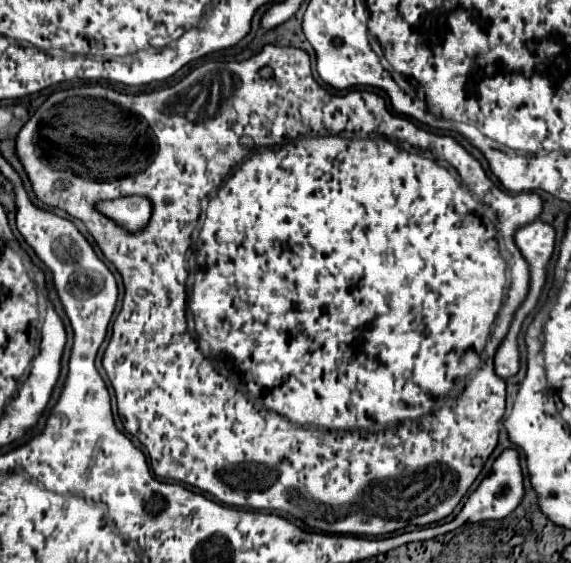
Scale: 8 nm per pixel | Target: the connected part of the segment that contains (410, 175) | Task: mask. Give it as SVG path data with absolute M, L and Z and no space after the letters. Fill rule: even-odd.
M265 45L265 47L263 47L263 51L261 51L261 53L257 53L257 55L253 55L253 57L251 57L251 59L245 59L245 61L209 61L209 63L205 63L205 65L201 65L201 67L197 67L197 69L193 69L193 71L191 71L191 75L187 75L187 77L185 77L185 79L181 79L181 81L179 81L179 83L177 83L177 85L173 85L173 87L167 87L167 89L161 89L161 91L153 91L153 93L145 93L145 95L119 95L119 93L117 93L117 91L113 91L113 89L109 89L109 87L103 87L103 85L81 85L81 87L71 87L71 89L65 89L65 91L57 91L57 93L53 93L53 95L51 95L51 97L47 97L47 101L45 101L45 103L43 103L43 105L41 105L41 107L39 107L39 109L37 109L37 111L35 111L35 115L33 115L33 117L31 117L31 119L29 119L29 121L27 121L27 123L25 123L25 127L23 127L23 129L21 129L21 131L19 131L19 135L17 135L17 153L19 153L19 157L21 157L21 161L23 161L23 167L25 167L25 171L27 171L27 175L29 175L29 179L31 179L31 183L33 183L33 189L35 189L35 195L37 195L37 197L39 197L39 199L41 199L41 201L43 201L43 203L47 203L47 205L53 205L53 207L59 207L59 209L63 209L63 211L67 211L67 213L69 213L69 215L73 215L73 217L77 217L77 219L81 219L81 221L83 221L83 223L85 223L85 225L87 225L87 229L89 229L89 233L91 233L91 235L93 235L93 239L95 239L95 241L97 241L97 245L99 245L99 247L101 247L101 251L103 251L103 253L105 253L105 257L107 257L107 259L109 259L109 261L111 261L111 263L113 263L113 265L115 265L115 267L117 267L117 271L119 271L119 273L121 273L121 277L123 277L123 283L125 283L125 297L123 297L123 309L121 309L121 313L119 313L119 315L117 315L117 319L115 319L115 323L113 323L113 335L111 335L111 341L109 341L109 345L107 345L107 349L105 349L105 355L103 355L103 367L105 367L105 371L107 371L107 377L109 377L109 381L111 381L111 385L113 385L113 389L115 389L115 397L117 397L117 407L119 407L119 417L121 417L121 421L123 421L123 427L125 427L125 431L127 431L127 433L131 433L131 435L135 435L135 437L137 437L137 439L139 439L139 441L141 441L141 443L143 443L143 445L145 445L145 449L147 449L147 453L149 453L149 457L151 457L151 463L153 463L153 471L155 471L155 475L157 475L157 477L163 477L163 479L167 479L167 477L171 477L171 479L175 479L175 481L181 481L181 483L187 483L187 485L193 485L193 487L197 487L197 489L201 489L201 491L205 491L205 493L211 493L211 495L213 495L213 497L217 497L217 499L219 499L219 501L221 501L221 503L225 503L225 505L233 505L233 507L251 507L251 509L271 509L271 511L281 511L281 513L287 513L287 515L291 515L291 517L295 517L295 519L299 519L299 521L303 521L303 523L305 523L305 525L307 525L307 527L313 527L313 529L321 529L321 531L325 531L325 533L345 533L345 535L373 535L373 537L375 537L375 535L387 535L387 533L393 533L393 531L399 531L399 529L405 529L405 527L423 527L423 525L429 525L429 523L437 523L437 521L441 521L441 519L445 519L445 517L447 517L447 515L451 515L451 513L453 513L453 509L455 509L455 507L457 507L457 503L459 503L459 501L461 501L461 499L463 499L463 495L465 495L465 493L467 493L467 491L469 491L469 487L471 487L471 485L473 485L473 481L475 481L475 479L477 479L477 475L479 475L479 473L481 473L481 469L483 469L483 463L485 463L485 461L487 461L487 457L489 457L489 455L491 455L491 451L493 451L493 449L495 449L495 445L497 445L497 439L499 439L499 421L501 421L501 417L503 417L503 413L505 413L505 379L501 379L501 377L497 377L497 373L495 373L495 367L493 367L493 357L495 357L495 353L497 353L497 347L499 347L499 345L501 345L501 341L503 341L503 339L505 339L505 335L507 335L507 332L508 332L508 330L509 330L509 327L510 327L510 324L511 324L511 321L513 321L513 317L515 317L515 311L517 311L517 309L519 309L519 305L521 305L521 303L523 303L523 301L525 301L525 297L527 297L527 293L529 293L529 275L527 275L527 271L529 271L529 269L527 269L527 263L525 263L525 257L523 257L523 255L521 255L521 251L519 251L519 247L517 247L517 245L515 245L515 237L513 237L513 235L515 235L515 231L517 231L517 229L521 229L521 227L525 227L525 225L529 225L529 223L533 223L533 221L535 221L535 219L539 219L539 215L541 215L541 211L543 211L543 199L541 199L541 197L539 197L539 195L537 195L537 193L519 193L519 195L509 195L509 193L507 193L507 191L503 191L503 189L499 189L499 187L497 187L497 185L495 185L495 183L493 183L493 181L491 181L491 179L489 179L489 177L487 177L487 173L485 173L485 169L483 169L483 165L481 165L481 163L479 163L479 161L477 161L477 159L475 159L475 157L473 157L473 155L471 155L471 153L469 153L469 151L467 151L467 149L465 149L465 147L463 147L463 145L459 145L459 143L457 143L457 141L455 141L455 139L453 139L453 137L449 137L449 135L435 135L435 133L431 133L431 131L425 131L425 129L419 129L419 127L417 127L417 125L415 125L415 123L413 123L413 121L409 121L409 119L407 119L407 117L399 117L399 115L397 115L397 117L395 117L395 115L393 115L393 113L389 113L389 111L387 111L387 107L385 107L385 103L383 103L383 97L381 97L381 95L377 95L377 93L371 93L371 91L349 91L349 93L345 93L345 95L333 95L333 93L329 93L329 91L327 91L327 89L323 89L323 87L321 87L321 85L319 85L319 83L317 83L317 81L315 81L315 79L313 79L313 73L311 73L311 59L309 59L309 55L307 55L307 53L305 53L305 51L303 51L303 49L295 49L295 47L275 47L275 45ZM263 67L269 67L269 69L271 69L271 75L267 75L267 77L263 77L263 73L261 73L261 71L263 71ZM243 137L249 137L249 139L251 139L251 141L253 141L253 147L247 147L247 145L243 145L243 141L241 141L241 139L243 139ZM397 139L407 139L407 141L409 141L409 143L411 143L411 145L413 145L413 147L415 147L415 149L405 149L405 147L403 147L403 145L399 145L399 143L395 143L395 141L397 141ZM214 193L215 193L215 197L211 197L211 199L209 199L209 207L207 207L207 215L205 215L205 221L203 221L203 229L201 229L201 231L199 231L199 239L201 239L201 245L199 245L199 247L197 247L197 257L203 257L203 259L199 259L199 271L197 271L197 273L195 273L195 279L193 279L193 285L191 285L191 291L188 291L188 286L187 286L187 285L185 285L185 279L187 279L187 276L188 276L188 273L189 273L189 267L188 267L188 258L189 258L189 257L190 257L190 255L191 255L191 254L192 254L192 252L193 252L193 251L192 251L192 250L189 250L189 249L191 249L191 245L192 245L192 240L191 240L191 235L190 235L190 234L191 234L191 230L190 230L190 226L189 226L189 225L191 225L191 223L195 223L195 222L196 222L196 221L198 221L198 220L199 220L199 219L198 219L198 218L200 218L200 215L201 215L201 213L202 213L202 209L201 209L201 201L202 201L202 199L204 199L204 198L206 198L206 197L210 197L210 196L212 196L212 195L214 195ZM131 195L141 195L141 197L147 197L147 199L149 199L149 201L151 201L151 205L153 205L153 213L151 213L151 219L149 219L149 225L145 225L145 227L143 227L143 229L139 229L139 231L135 231L135 233L131 233L131 231L129 231L129 229L123 229L123 225L119 225L119 223L117 223L117 221L111 221L111 219L109 219L109 217L103 217L103 213L99 213L99 211L97 211L97 209L95 209L95 205L97 205L97 203L99 203L99 201L111 201L111 199L119 199L119 197L131 197ZM483 201L485 201L485 203L487 203L487 205L489 205L489 207L491 207L491 209L495 209L495 213L497 213L497 225L499 225L499 231L501 231L501 233L499 233L499 245L501 245L501 249L507 249L507 253L505 253L505 255L507 255L507 261L509 261L509 273L511 273L511 277L513 277L513 279L511 279L511 283L509 283L509 289L507 289L507 263L505 263L505 261L503 261L503 255L501 255L501 251L499 251L499 247L497 247L497 241L495 241L495 239L497 239L497 225L495 225L495 217L493 217L493 215L491 215L491 217L489 217L489 211L487 211L487 205L483 205ZM188 293L189 293L189 311L191 311L191 315L193 315L193 321L195 321L195 333L197 333L197 343L199 343L199 347L201 347L201 349L203 349L203 353L207 353L207 355L209 355L209 359L213 359L213 360L209 360L209 359L207 359L207 358L205 358L205 357L203 357L203 355L201 355L201 353L199 353L199 349L197 349L197 343L195 343L195 339L189 339L189 337L191 337L191 335L189 335L189 331L187 331L187 309L188 309L188 299L187 299L187 298L188 298ZM483 345L487 345L487 347L485 347L485 355L487 355L487 357L485 357L485 363L483 363L483 367L481 367L481 369L479 369L479 371L477 371L477 373L475 373L475 365L479 365L479 353L483 353ZM161 347L169 347L169 349L173 349L173 351L175 351L175 349L177 349L177 351L181 351L181 349L183 349L183 353L185 353L185 357L191 357L191 365L185 365L185 363L183 363L183 361L161 361ZM213 361L215 361L215 363L217 363L217 365L219 365L219 367L227 367L227 369L221 369L221 371L219 371L219 373L217 373L217 371L216 371L216 370L215 370L215 365L214 365L214 363L213 363ZM225 371L231 371L231 375L227 375L227 377L225 377L225 375L223 375L223 373L225 373ZM457 389L461 389L461 393L459 393L459 397L457 397L457 399L449 399L449 397L447 397L447 393L451 393L451 391L457 391Z

